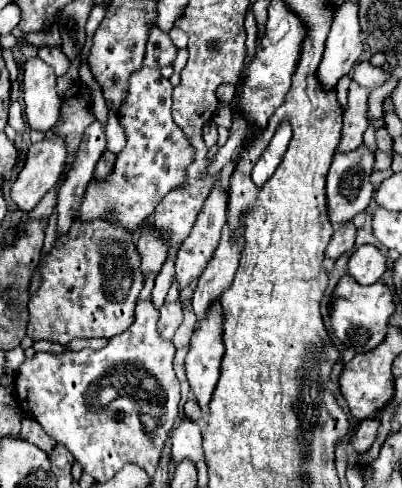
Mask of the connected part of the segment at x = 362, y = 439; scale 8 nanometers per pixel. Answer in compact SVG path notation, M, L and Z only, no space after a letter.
M363 420L353 436L349 438L351 446L357 450L357 452L365 452L371 448L371 444L375 442L375 432L377 432L377 426L379 426L379 420Z

